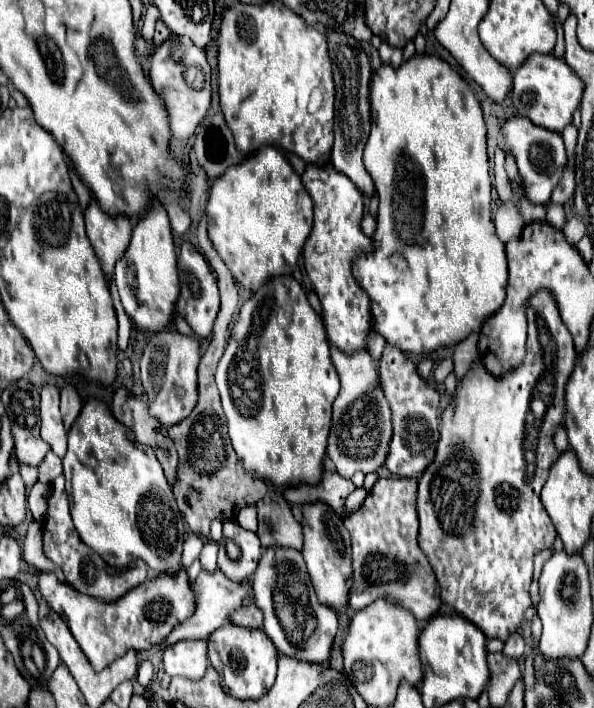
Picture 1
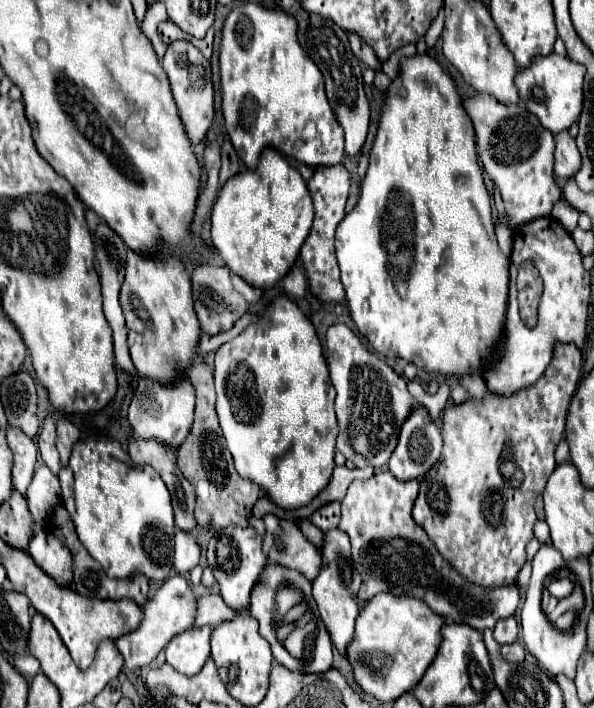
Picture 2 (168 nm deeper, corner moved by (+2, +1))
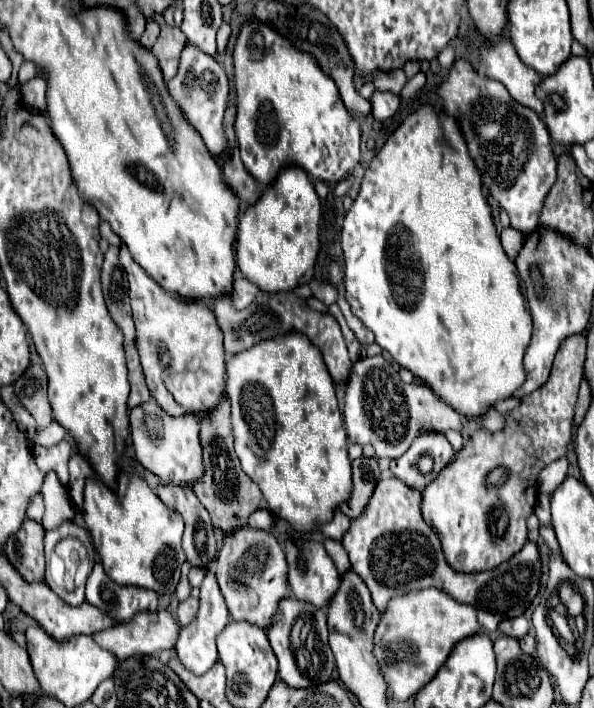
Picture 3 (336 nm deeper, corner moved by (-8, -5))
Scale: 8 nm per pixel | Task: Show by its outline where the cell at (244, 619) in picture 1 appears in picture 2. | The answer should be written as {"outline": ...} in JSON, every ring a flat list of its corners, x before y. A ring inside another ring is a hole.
{"outline":[[214,587,210,593,204,593,196,599,196,617,194,617,194,627,196,625,210,625,216,627,218,623,236,617,238,613,232,611,222,597,218,595,218,589]]}

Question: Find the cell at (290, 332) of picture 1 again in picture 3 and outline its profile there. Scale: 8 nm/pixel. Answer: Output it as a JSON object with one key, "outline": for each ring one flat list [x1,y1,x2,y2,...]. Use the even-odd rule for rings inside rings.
{"outline":[[286,333,262,343,256,343,254,347,234,355,228,363,226,363,226,395,232,403,232,429,234,429,234,439,236,439,236,455,242,463,242,471,260,487,264,499,268,501,270,511,278,517,288,521,294,529,298,531,312,531,316,523,324,523,332,517,334,509,344,503,350,497,350,483,352,483,352,469,350,469,350,459,348,459,348,443,346,443,346,431,344,431,344,423,342,423,342,413,336,401,336,391,334,391,334,381,326,369,322,351,310,343,310,339,302,333]]}

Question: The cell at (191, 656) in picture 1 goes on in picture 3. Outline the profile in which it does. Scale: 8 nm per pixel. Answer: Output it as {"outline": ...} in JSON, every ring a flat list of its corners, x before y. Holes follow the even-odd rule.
{"outline":[[208,571,202,585,200,585,200,611,198,611,198,617,188,627,182,627,180,639,176,643,178,659,190,673,204,675,218,661,216,637,228,625,228,617,230,617,230,613,228,613,228,607,226,607,226,603,222,599,216,575,212,571]]}

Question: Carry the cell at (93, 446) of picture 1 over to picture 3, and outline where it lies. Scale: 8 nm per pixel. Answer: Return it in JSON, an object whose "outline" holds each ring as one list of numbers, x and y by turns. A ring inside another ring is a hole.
{"outline":[[120,473,116,491,100,479,86,479,84,525,114,583,152,589,158,595,174,593,180,581,180,569,186,561,180,545,184,519,178,511,164,505,140,475]]}

